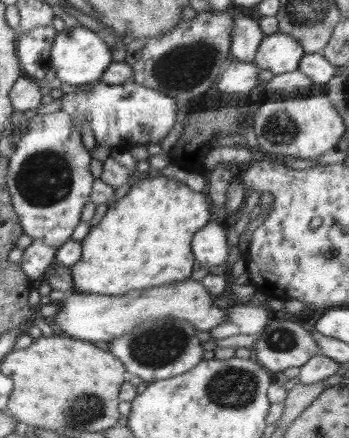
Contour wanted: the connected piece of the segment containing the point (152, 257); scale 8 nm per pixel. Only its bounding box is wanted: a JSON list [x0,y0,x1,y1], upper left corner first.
[70,175,211,296]

